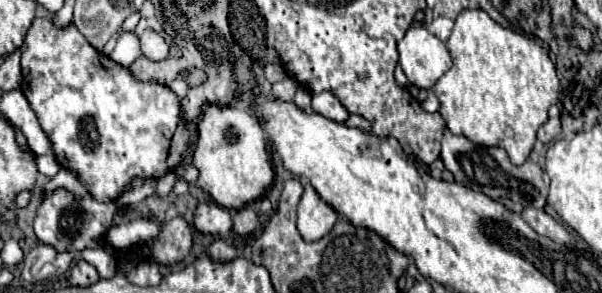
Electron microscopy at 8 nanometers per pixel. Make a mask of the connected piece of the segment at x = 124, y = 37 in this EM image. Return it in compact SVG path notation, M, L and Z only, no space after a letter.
M119 31L119 39L117 39L117 45L111 53L111 59L115 63L121 63L121 65L129 65L133 63L135 59L141 57L141 47L139 47L139 37L131 31Z

